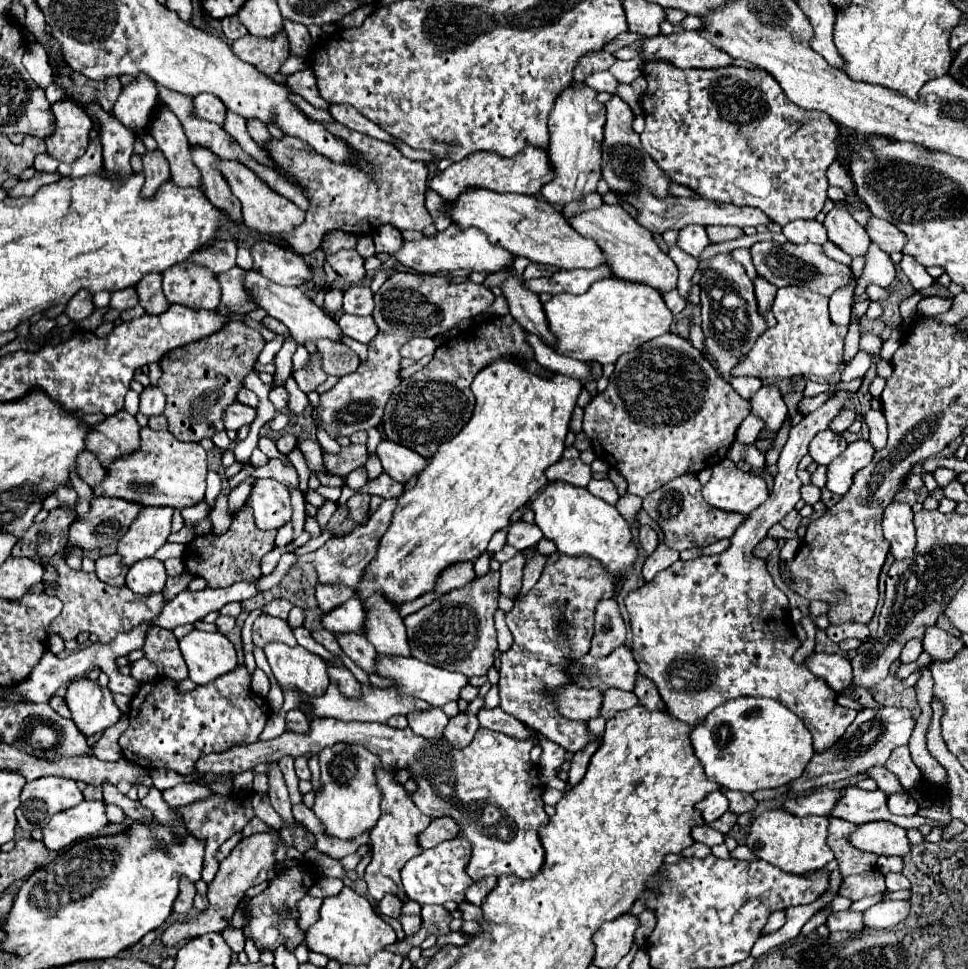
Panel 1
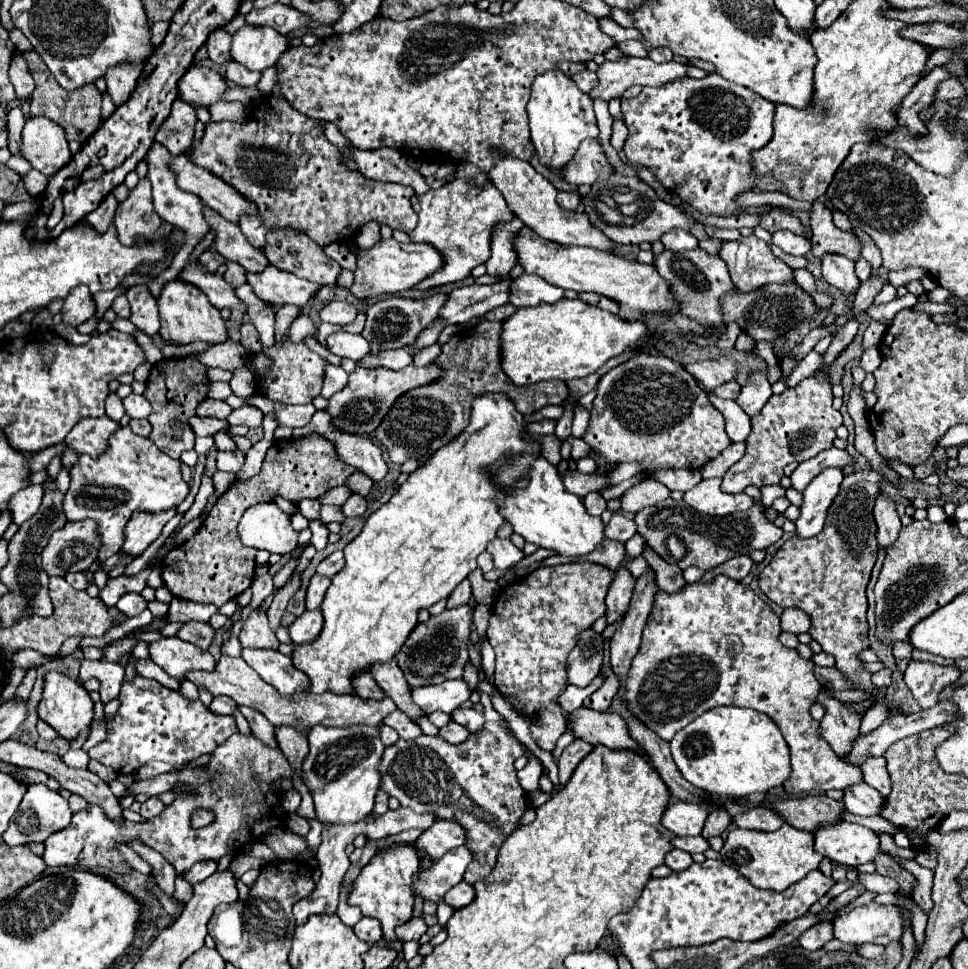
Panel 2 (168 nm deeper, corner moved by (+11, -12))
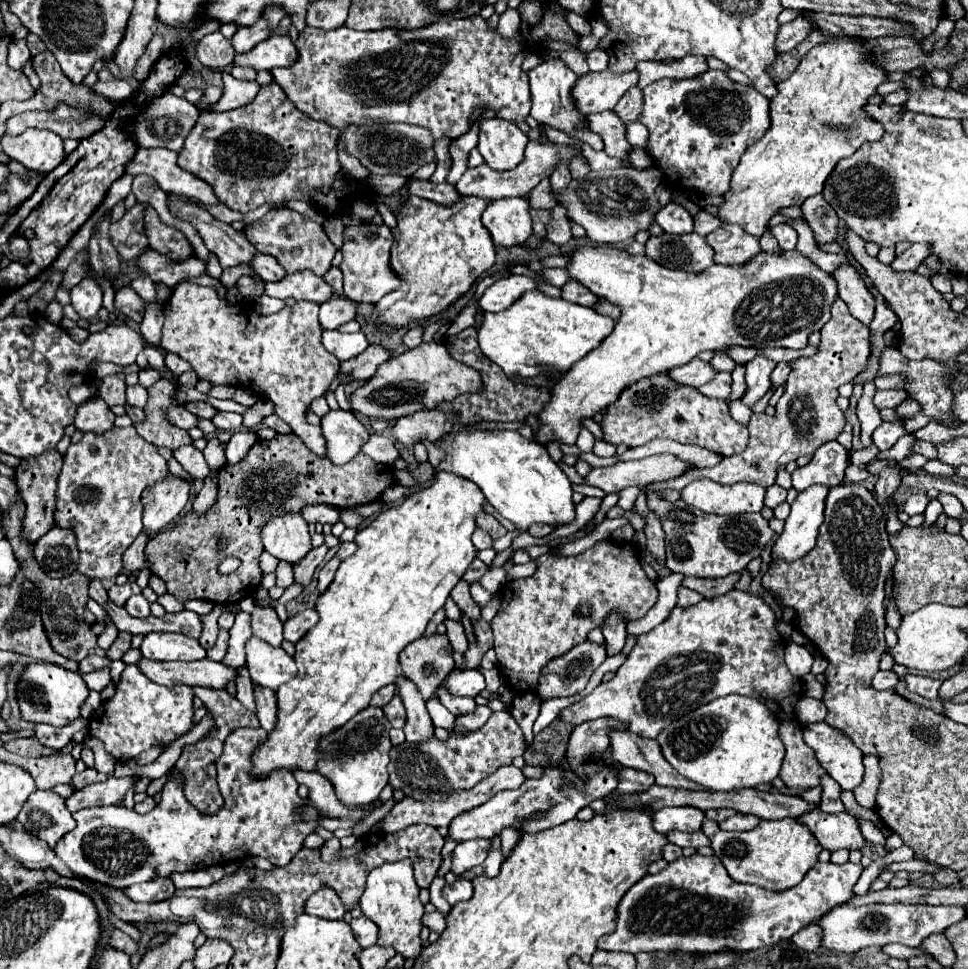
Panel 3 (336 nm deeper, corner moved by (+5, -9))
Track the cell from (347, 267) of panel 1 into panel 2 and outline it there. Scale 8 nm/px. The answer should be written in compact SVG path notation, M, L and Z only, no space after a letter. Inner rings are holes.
M283 227L283 229L275 229L267 235L267 241L263 245L265 257L269 259L269 265L281 269L281 271L289 271L295 273L297 277L303 277L307 281L313 281L317 285L335 285L337 283L337 275L341 271L339 263L331 257L327 257L323 253L323 249L319 245L315 245L315 241L311 241L301 229L293 229L293 227Z

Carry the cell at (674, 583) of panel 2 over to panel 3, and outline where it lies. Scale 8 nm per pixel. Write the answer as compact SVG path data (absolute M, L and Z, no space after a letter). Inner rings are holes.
M679 588L679 600L677 600L677 606L681 606L681 608L687 608L687 606L693 606L693 604L697 604L699 600L701 600L701 596L699 596L699 592L693 592L693 590L689 590L689 588Z

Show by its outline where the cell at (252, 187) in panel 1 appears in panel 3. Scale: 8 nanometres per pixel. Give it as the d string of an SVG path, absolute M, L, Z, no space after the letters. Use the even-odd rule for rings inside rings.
M139 148L137 156L127 164L127 174L147 174L157 180L161 190L189 196L203 204L221 204L217 200L213 188L205 184L205 180L185 172L177 164L177 152L169 152L167 148Z

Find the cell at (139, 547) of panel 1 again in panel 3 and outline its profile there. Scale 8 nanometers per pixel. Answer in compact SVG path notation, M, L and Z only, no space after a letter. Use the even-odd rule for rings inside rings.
M169 478L149 486L143 496L143 532L155 536L167 530L189 500L189 484L185 480Z

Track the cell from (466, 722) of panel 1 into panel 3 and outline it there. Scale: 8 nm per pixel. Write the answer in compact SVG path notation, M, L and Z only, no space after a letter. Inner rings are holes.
M477 706L475 712L465 714L465 716L457 716L457 718L455 718L455 726L457 726L457 728L469 728L469 732L473 732L473 730L479 730L479 728L487 722L487 718L489 718L491 714L493 714L493 712L489 710L489 706Z

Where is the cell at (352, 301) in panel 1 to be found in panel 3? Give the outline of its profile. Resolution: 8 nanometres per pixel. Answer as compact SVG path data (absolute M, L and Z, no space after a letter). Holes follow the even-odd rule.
M331 298L321 304L319 322L325 330L335 330L341 324L353 320L357 314L357 306L347 298Z

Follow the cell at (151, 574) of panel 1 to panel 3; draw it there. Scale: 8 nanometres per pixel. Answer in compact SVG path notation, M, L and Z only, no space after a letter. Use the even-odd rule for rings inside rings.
M137 594L137 596L131 596L125 604L125 610L131 614L131 616L137 616L137 618L145 618L149 616L149 602L145 600L143 594Z

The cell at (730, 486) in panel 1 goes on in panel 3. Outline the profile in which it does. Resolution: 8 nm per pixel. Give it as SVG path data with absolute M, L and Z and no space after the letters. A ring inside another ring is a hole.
M699 478L681 490L681 498L707 514L761 512L765 488L751 482L721 486L709 478Z

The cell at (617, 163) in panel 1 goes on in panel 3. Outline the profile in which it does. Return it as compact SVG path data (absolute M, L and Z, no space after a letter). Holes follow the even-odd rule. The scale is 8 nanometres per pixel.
M531 140L525 150L525 160L507 172L497 172L489 168L487 164L481 164L477 168L467 168L463 178L455 184L459 194L465 196L479 196L479 198L489 198L489 200L499 200L499 198L513 198L513 196L525 196L529 194L543 178L549 178L553 170L557 168L559 162L571 164L575 156L581 156L581 150L577 146L565 146L565 144L555 144L555 142L539 142Z

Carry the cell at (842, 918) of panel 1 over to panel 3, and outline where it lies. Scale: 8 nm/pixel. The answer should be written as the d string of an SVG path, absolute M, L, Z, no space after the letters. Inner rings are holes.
M809 924L805 928L801 928L793 938L791 938L801 950L817 950L821 946L821 928L817 928L817 924Z

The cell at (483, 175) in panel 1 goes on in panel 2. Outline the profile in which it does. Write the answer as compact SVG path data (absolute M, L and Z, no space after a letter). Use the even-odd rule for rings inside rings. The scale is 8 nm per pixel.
M455 179L449 185L439 189L431 189L421 197L411 197L413 211L417 213L419 221L417 227L409 233L411 243L427 243L435 247L443 255L443 265L427 279L423 279L415 289L425 291L439 285L463 281L471 275L471 271L489 259L489 243L491 243L491 229L501 221L511 221L515 215L503 201L503 195L495 191L493 183L487 187L471 187L463 183L463 179Z

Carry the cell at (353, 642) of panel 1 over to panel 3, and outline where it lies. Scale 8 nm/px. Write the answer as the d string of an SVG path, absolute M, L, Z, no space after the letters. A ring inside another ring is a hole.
M387 684L385 688L381 688L373 698L371 698L371 706L379 706L379 708L383 708L393 696L395 696L395 684Z

